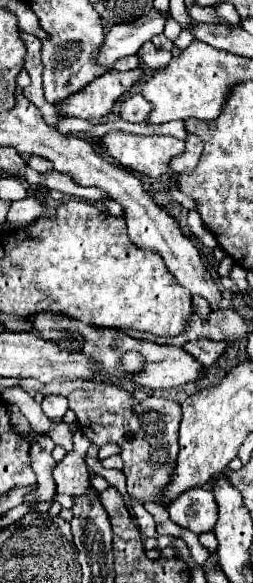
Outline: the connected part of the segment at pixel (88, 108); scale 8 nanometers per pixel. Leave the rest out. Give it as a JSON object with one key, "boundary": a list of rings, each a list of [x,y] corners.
{"boundary":[[[140,69],[118,73],[108,71],[96,77],[82,91],[56,103],[60,117],[80,117],[80,119],[100,119],[110,113],[114,103],[130,91],[130,87],[142,77]]]}

